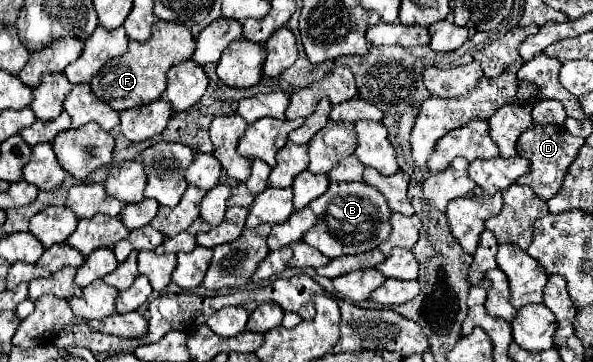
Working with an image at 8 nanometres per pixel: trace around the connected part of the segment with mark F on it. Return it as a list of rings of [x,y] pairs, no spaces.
[[[159,20],[153,24],[153,34],[149,40],[145,40],[145,42],[129,40],[129,50],[123,56],[109,60],[97,72],[97,76],[91,80],[93,94],[99,100],[107,102],[117,112],[159,100],[165,92],[167,70],[177,62],[189,60],[193,50],[195,50],[195,38],[187,26]]]

